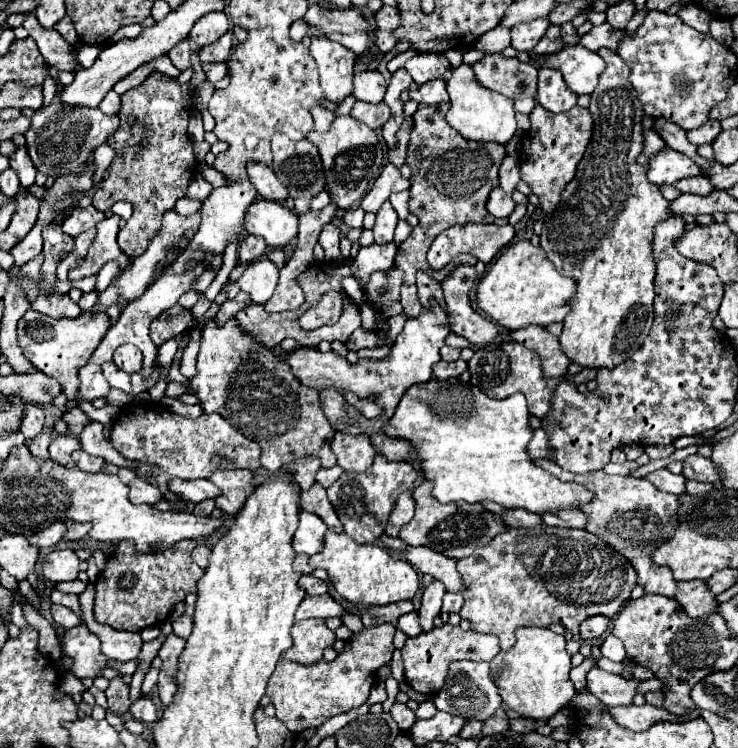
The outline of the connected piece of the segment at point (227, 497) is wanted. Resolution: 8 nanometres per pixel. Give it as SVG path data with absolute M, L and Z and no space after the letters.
M219 469L219 471L215 471L211 481L223 491L223 495L219 499L215 499L215 503L227 515L237 515L239 509L245 505L247 497L257 487L255 483L251 483L253 481L253 473L251 471L243 471L243 469L235 469L235 471Z

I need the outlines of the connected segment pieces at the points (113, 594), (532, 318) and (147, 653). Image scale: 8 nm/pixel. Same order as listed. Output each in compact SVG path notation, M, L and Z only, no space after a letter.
M187 539L167 549L155 547L149 553L139 553L135 543L119 543L95 583L95 619L117 631L133 633L139 633L149 625L161 625L171 615L175 603L197 591L197 581L203 577L203 569L191 559L195 545L197 541Z
M519 241L505 249L497 261L491 265L491 269L483 275L483 279L477 285L477 307L485 311L497 325L503 329L515 331L529 325L541 325L547 327L555 321L561 321L569 311L569 299L575 295L575 281L569 277L563 277L557 273L553 263L547 259L545 251L541 247L531 245L531 241Z
M159 635L157 639L153 639L153 641L149 641L149 643L143 643L143 649L141 649L141 653L139 653L139 665L137 665L137 671L133 673L133 681L131 681L131 699L133 699L133 701L139 699L143 677L147 675L147 671L149 671L149 667L151 667L151 661L157 657L163 641L165 641L165 635Z

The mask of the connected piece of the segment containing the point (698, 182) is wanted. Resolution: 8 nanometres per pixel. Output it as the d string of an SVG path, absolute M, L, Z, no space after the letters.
M703 175L679 179L679 183L675 183L675 187L677 187L681 193L693 193L693 195L707 195L707 193L713 191L711 183L707 183L707 177L703 177Z

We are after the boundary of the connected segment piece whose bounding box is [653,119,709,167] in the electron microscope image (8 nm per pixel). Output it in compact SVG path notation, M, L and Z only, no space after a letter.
M655 119L653 129L661 135L661 139L663 139L671 149L675 149L675 151L691 157L695 163L701 163L703 167L709 165L709 159L703 159L703 157L697 155L697 147L695 147L693 143L689 143L689 139L685 137L685 131L683 131L679 125L675 125L675 123L667 121L667 119Z

